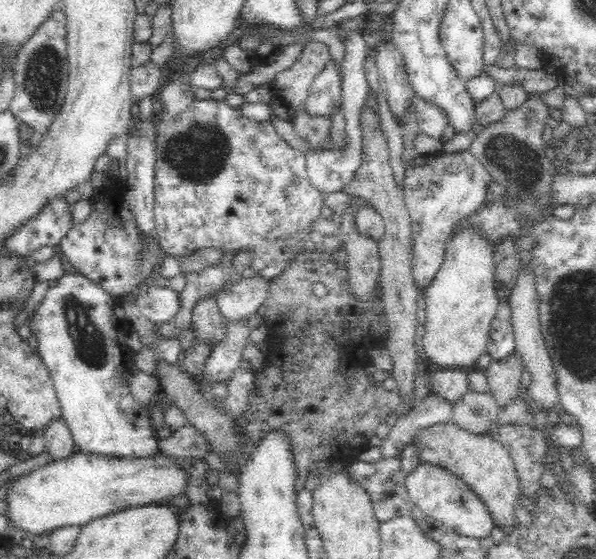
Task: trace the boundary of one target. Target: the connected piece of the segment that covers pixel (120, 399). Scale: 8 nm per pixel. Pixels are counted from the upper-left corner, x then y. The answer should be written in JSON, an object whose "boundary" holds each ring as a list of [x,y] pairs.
{"boundary":[[[64,274],[51,283],[39,303],[36,316],[32,318],[30,328],[36,336],[38,352],[50,369],[62,409],[62,419],[72,434],[78,452],[119,460],[152,459],[160,451],[150,409],[138,404],[128,388],[127,378],[131,374],[131,367],[126,366],[130,351],[126,340],[132,329],[122,308],[124,296],[128,296],[128,293],[114,295],[81,274]]]}

